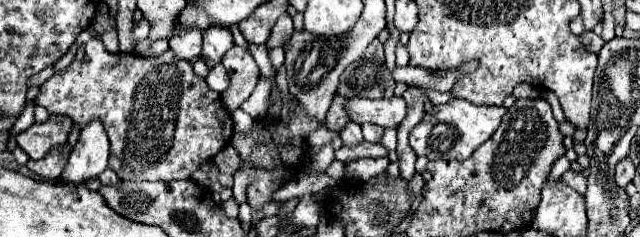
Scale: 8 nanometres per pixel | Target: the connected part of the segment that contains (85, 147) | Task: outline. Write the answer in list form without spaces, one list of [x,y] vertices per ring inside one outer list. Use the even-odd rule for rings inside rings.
[[[89,122],[79,136],[77,146],[71,150],[67,166],[61,174],[61,182],[75,188],[79,184],[97,178],[107,168],[109,140],[101,122]]]

